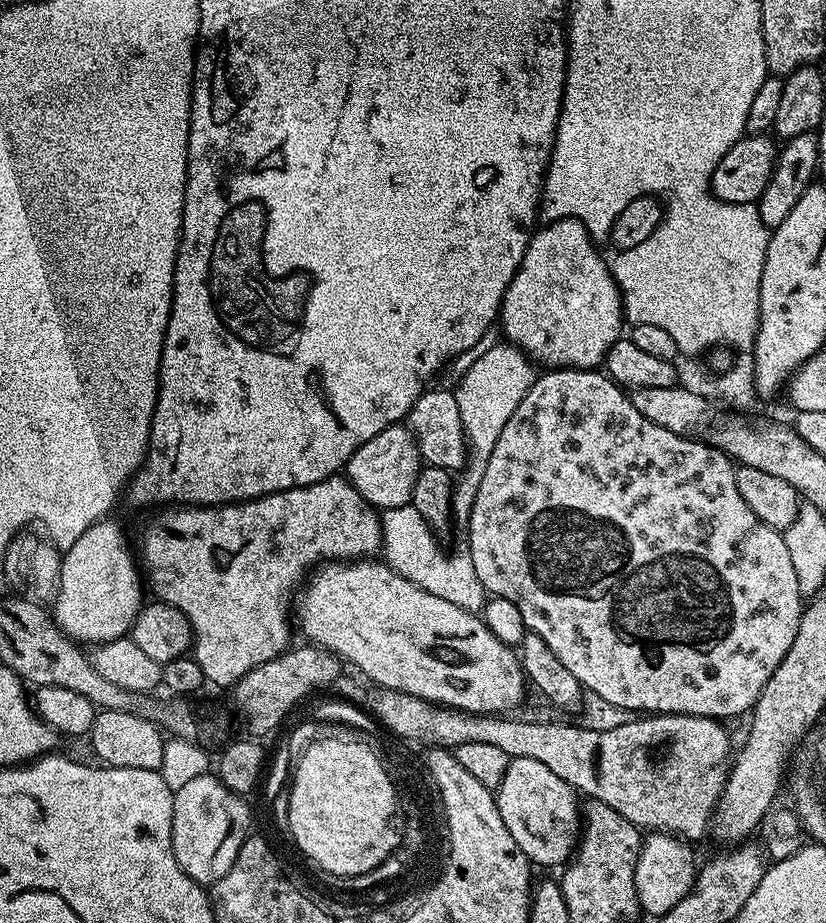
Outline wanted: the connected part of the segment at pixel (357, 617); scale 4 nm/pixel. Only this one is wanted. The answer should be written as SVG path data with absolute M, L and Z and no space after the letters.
M365 558L355 562L328 562L323 566L317 567L315 571L311 573L310 579L307 581L306 587L303 589L302 595L298 600L298 608L300 604L300 628L304 631L305 641L311 642L313 645L322 647L328 652L332 652L334 655L339 656L341 661L348 662L352 660L352 664L365 676L366 679L370 680L373 685L379 686L381 688L393 688L396 691L408 692L411 695L416 695L420 699L428 700L432 704L441 705L443 707L461 710L464 713L477 713L477 714L504 714L509 710L507 708L512 708L515 704L520 704L524 700L524 686L526 688L526 677L524 674L524 665L518 655L517 649L511 644L504 644L498 637L493 634L493 632L485 626L483 619L475 612L468 612L462 606L454 606L454 602L446 602L446 598L438 598L434 594L430 594L426 590L422 590L418 586L414 586L414 582L406 582L406 578L402 578L393 568L391 568L387 562L381 562L376 558Z

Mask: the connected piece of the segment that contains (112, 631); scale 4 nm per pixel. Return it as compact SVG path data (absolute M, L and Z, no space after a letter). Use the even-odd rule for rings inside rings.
M105 518L90 526L90 530L86 530L86 534L82 534L82 538L78 538L78 542L74 542L74 546L70 546L70 550L62 556L60 583L54 597L56 609L51 609L50 615L61 631L81 646L99 646L125 639L132 631L136 615L146 603L146 584L137 557L133 549L132 552L128 549L128 540L124 537L123 530L110 521L111 519Z

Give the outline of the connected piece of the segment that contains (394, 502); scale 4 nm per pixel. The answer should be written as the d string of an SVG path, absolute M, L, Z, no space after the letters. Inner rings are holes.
M403 423L391 424L389 428L382 430L382 434L374 434L370 442L354 450L346 465L346 479L377 510L397 508L403 504L411 504L414 482L421 467L420 450L411 428Z

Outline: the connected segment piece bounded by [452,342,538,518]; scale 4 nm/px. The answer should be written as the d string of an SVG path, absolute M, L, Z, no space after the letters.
M507 342L499 343L486 349L465 370L460 385L455 385L454 388L458 410L462 414L464 431L468 437L468 463L455 477L452 489L452 511L461 518L471 515L474 500L478 498L478 486L482 486L482 476L486 474L486 462L490 454L494 454L498 434L502 434L506 422L510 422L510 416L514 414L514 410L518 410L518 402L526 398L538 375L533 361L529 360L524 349Z

